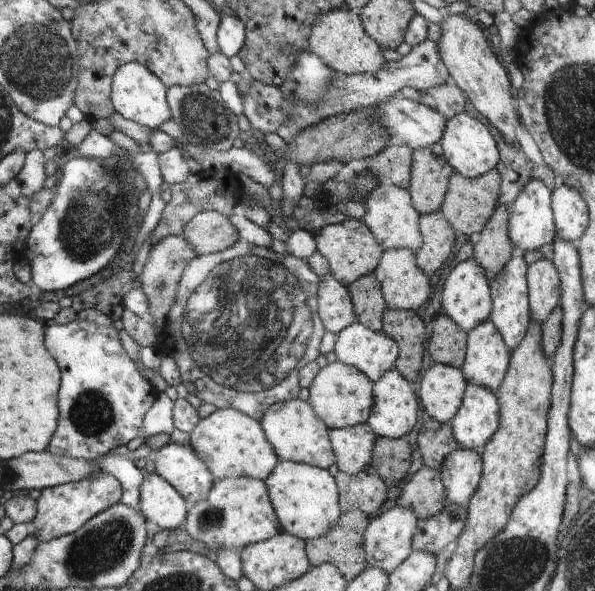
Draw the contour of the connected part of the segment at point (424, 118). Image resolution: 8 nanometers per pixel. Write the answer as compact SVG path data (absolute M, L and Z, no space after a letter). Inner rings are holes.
M390 97L386 102L382 102L373 108L373 118L390 134L391 140L388 141L388 145L401 143L412 151L420 148L430 149L432 144L440 142L444 136L444 126L448 122L448 119L444 118L444 114L405 97Z

